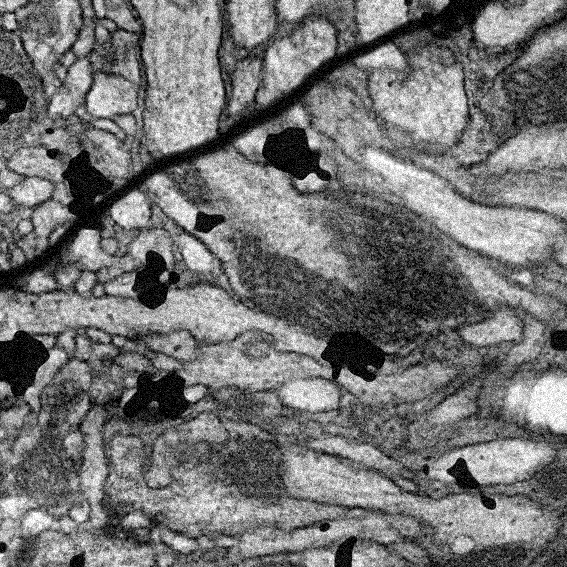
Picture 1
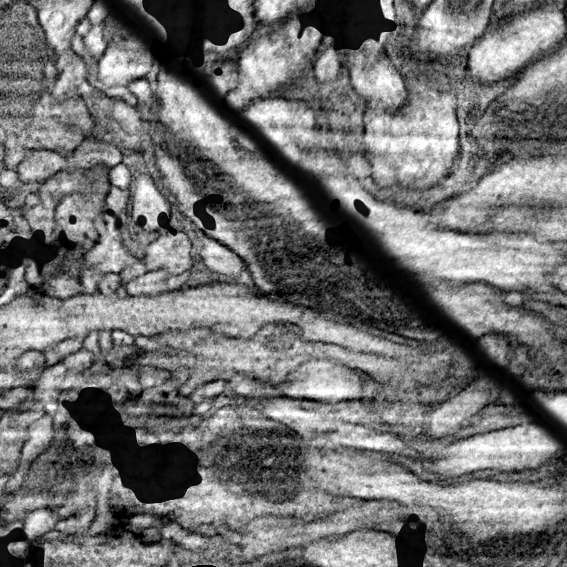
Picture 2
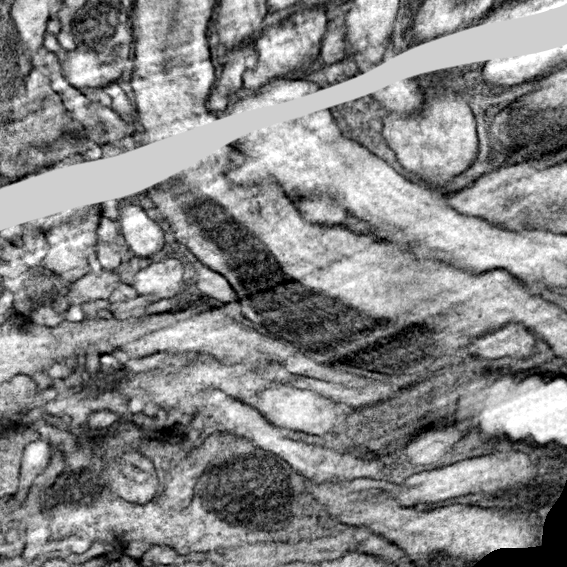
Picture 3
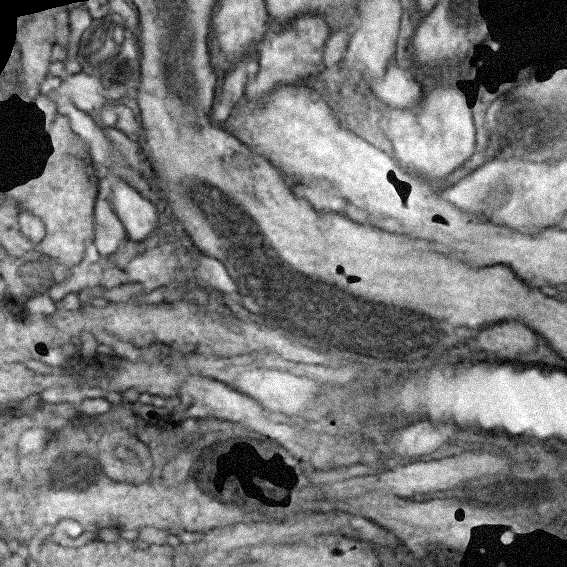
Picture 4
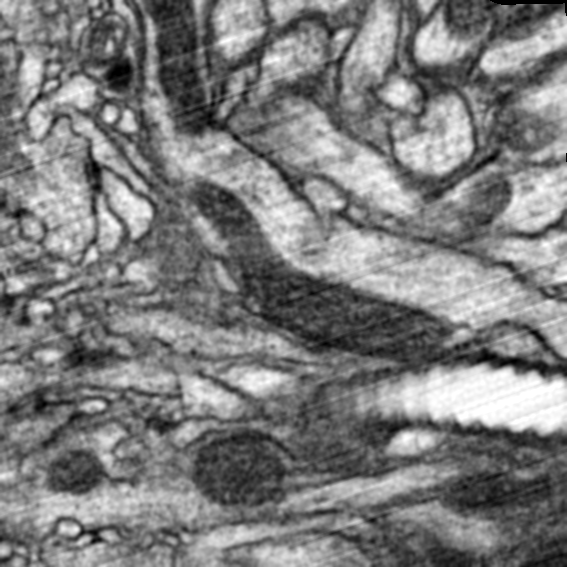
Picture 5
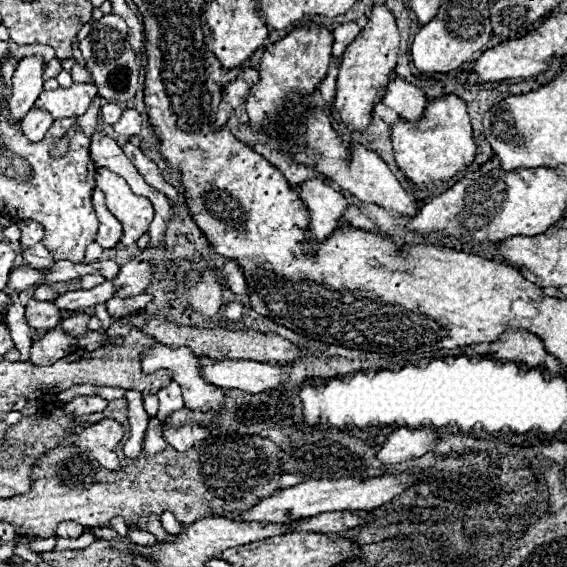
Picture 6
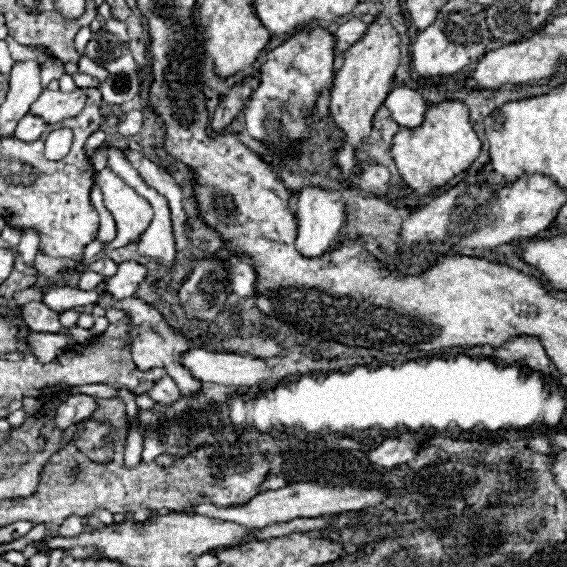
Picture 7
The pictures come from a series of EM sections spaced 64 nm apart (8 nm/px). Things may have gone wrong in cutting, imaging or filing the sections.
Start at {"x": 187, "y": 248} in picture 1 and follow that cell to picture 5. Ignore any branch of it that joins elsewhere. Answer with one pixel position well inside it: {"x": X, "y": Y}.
{"x": 221, "y": 274}

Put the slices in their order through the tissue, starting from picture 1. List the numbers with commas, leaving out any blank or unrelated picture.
1, 2, 3, 4, 5, 6, 7

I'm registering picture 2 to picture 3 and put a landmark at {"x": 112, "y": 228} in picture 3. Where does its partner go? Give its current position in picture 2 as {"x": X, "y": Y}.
{"x": 121, "y": 197}

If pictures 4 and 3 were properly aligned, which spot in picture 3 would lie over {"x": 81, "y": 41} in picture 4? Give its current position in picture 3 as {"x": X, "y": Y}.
{"x": 75, "y": 18}

